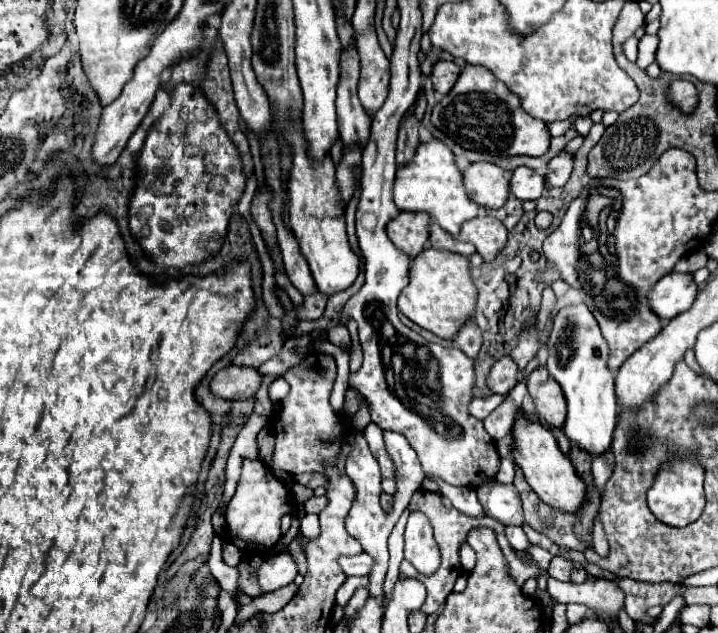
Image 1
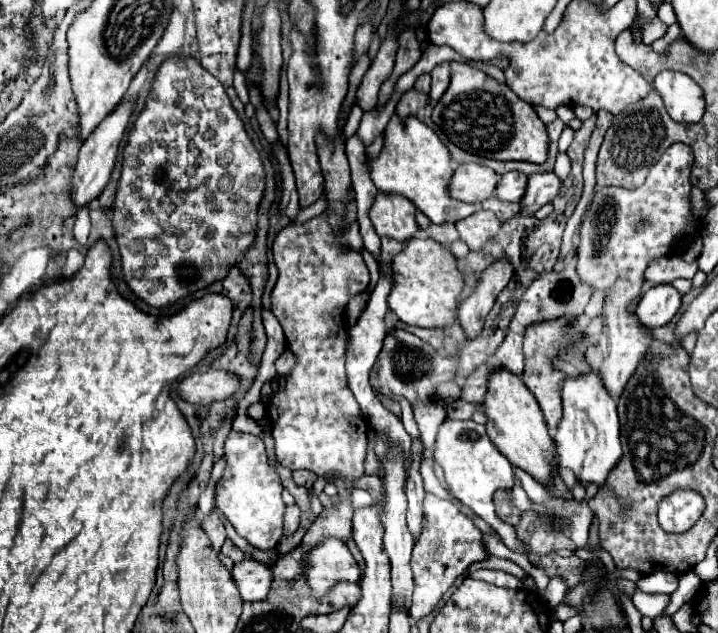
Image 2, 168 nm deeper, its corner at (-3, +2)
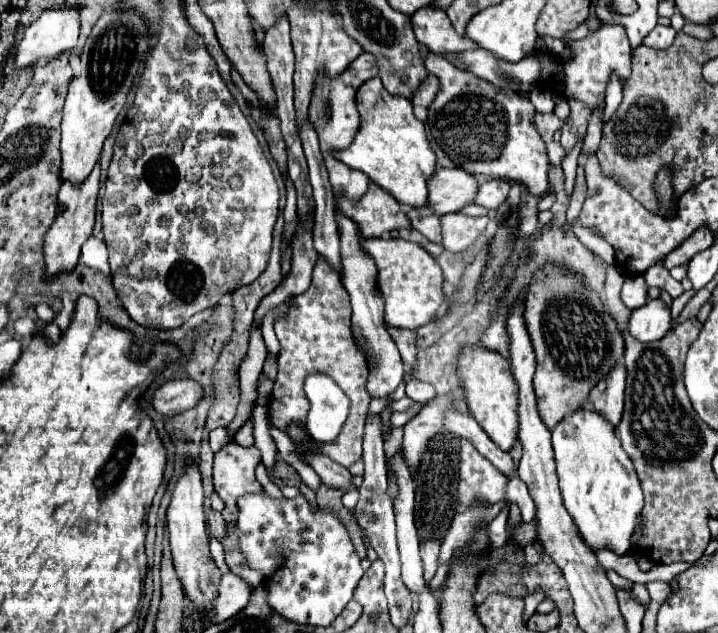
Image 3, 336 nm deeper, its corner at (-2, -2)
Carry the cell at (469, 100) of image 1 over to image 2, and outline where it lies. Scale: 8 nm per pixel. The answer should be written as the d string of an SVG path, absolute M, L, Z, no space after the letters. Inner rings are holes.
M451 63L451 85L433 109L433 123L461 149L499 161L545 163L549 135L537 111L519 99L505 83L467 65Z

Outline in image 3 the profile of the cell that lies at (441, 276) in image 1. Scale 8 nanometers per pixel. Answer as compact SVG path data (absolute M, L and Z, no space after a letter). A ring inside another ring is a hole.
M364 239L362 249L370 255L378 269L378 289L384 297L384 323L388 327L418 329L436 317L436 311L444 303L442 283L444 275L440 265L430 253L426 253L418 243L404 239Z

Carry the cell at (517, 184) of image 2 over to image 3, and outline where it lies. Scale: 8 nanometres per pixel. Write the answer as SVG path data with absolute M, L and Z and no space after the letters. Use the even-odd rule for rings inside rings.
M482 179L478 185L478 193L474 197L476 205L482 205L486 209L500 209L508 199L510 183L498 181L498 179Z

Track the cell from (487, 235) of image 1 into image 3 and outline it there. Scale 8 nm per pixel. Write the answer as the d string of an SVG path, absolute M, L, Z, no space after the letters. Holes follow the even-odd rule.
M460 211L442 215L442 247L446 251L468 249L488 225L488 217L468 217Z

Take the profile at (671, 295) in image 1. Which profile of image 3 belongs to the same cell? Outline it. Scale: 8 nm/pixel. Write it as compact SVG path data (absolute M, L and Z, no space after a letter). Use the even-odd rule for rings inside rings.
M650 299L646 305L632 311L628 331L642 343L662 339L670 331L670 309L662 299Z

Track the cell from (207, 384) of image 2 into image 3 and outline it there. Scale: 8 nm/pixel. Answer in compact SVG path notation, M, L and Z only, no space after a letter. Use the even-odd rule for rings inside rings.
M174 379L162 383L152 395L152 407L166 415L178 415L186 409L192 409L202 399L202 387L196 381Z

